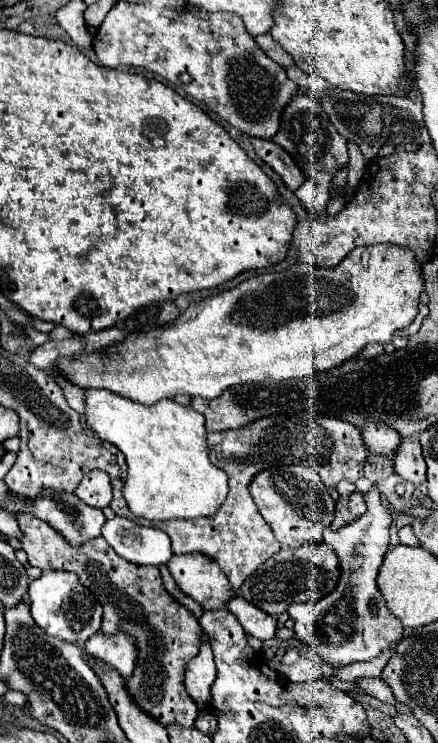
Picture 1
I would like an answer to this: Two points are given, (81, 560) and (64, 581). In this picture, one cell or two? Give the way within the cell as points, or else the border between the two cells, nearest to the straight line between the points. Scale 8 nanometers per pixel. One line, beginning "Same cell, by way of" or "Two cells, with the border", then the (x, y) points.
Two cells, with the border (43, 571), (65, 570), (76, 573), (78, 580), (92, 591), (92, 594), (102, 605), (103, 616), (100, 631)

